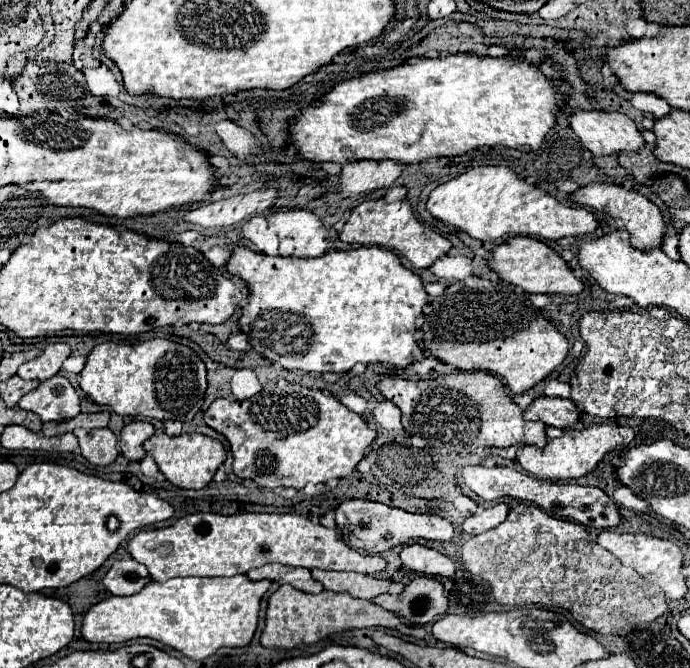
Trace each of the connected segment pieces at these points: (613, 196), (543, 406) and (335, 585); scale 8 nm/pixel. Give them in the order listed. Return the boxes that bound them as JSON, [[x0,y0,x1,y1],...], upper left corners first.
[[569,183,665,249],[523,397,579,427],[313,569,403,599]]

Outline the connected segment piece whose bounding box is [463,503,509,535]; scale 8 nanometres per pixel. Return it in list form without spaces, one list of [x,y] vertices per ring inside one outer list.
[[[497,503],[477,515],[471,515],[469,519],[465,519],[463,523],[463,529],[469,533],[469,535],[479,535],[483,531],[489,531],[489,529],[495,529],[499,523],[505,521],[507,517],[507,511],[509,507],[505,503]]]

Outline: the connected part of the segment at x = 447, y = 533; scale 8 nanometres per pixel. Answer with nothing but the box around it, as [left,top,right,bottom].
[337,499,453,555]

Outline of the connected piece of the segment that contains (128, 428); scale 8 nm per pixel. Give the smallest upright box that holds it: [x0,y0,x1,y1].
[119,421,155,461]

